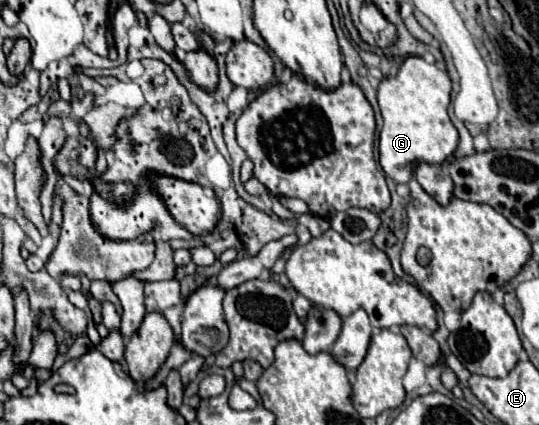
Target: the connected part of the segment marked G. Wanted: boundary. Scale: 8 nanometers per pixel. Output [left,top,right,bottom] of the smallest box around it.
[378,57,458,183]

